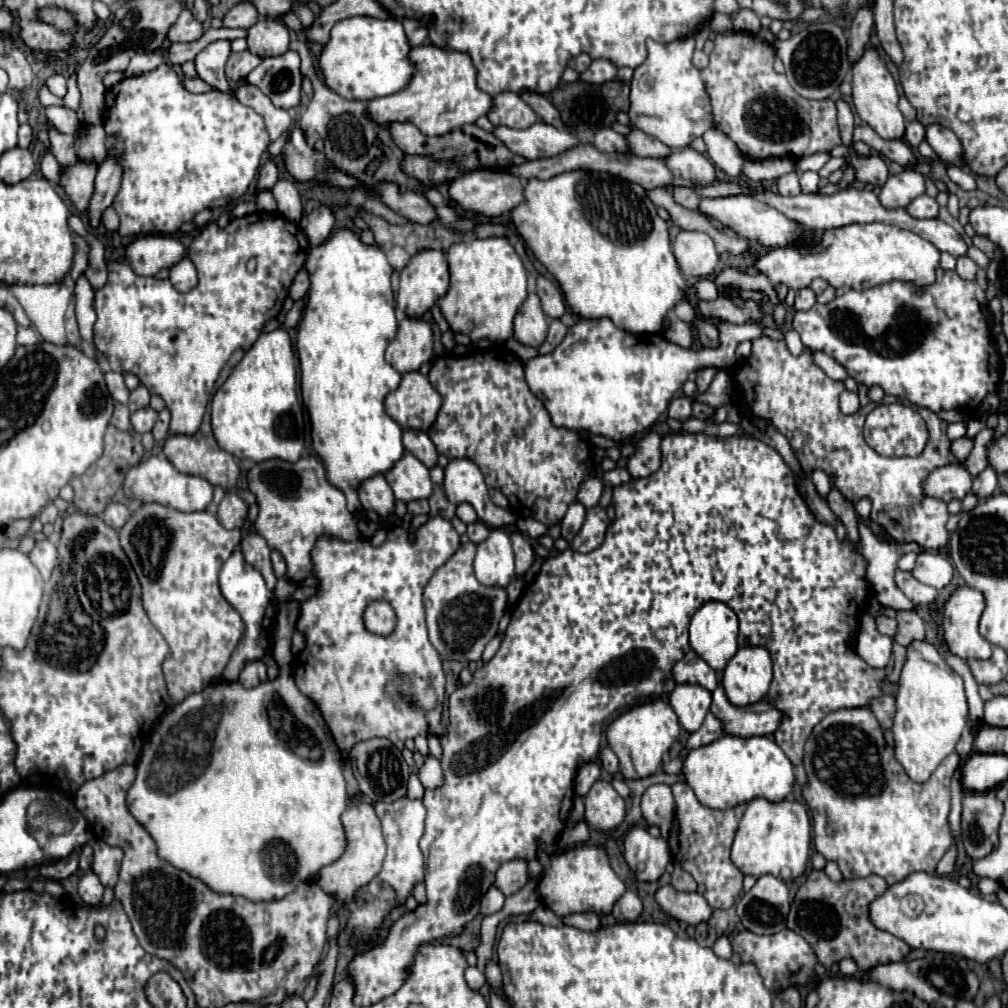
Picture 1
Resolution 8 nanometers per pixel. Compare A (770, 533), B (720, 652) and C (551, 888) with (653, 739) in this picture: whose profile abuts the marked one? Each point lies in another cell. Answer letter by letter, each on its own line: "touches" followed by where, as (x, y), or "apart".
A: touches (604, 728)
B: apart
C: apart

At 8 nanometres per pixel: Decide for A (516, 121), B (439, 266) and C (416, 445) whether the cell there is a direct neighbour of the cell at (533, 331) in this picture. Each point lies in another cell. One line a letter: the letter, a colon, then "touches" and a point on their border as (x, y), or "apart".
A: apart
B: apart
C: apart

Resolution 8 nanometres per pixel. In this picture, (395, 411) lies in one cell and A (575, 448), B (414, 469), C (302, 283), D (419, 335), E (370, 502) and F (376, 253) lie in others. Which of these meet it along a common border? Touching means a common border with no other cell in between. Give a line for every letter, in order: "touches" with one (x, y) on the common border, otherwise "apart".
A: touches (440, 397)
B: apart
C: apart
D: touches (410, 371)
E: apart
F: touches (385, 407)

